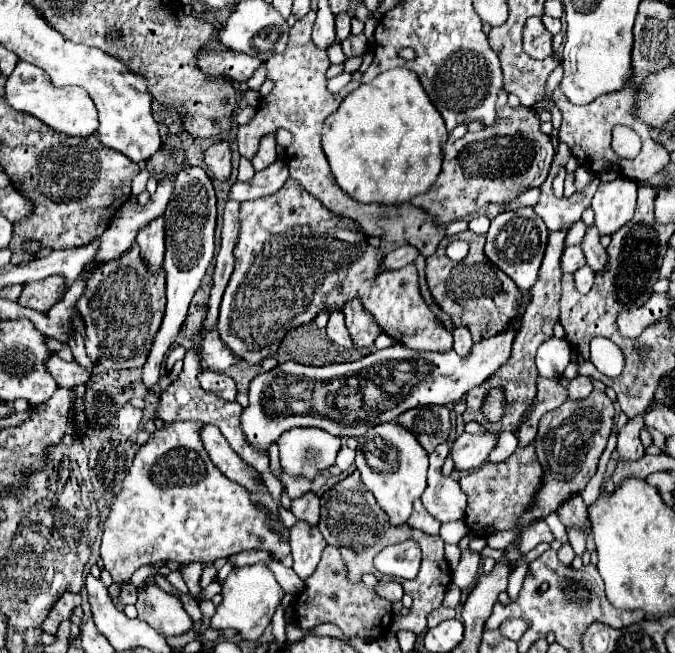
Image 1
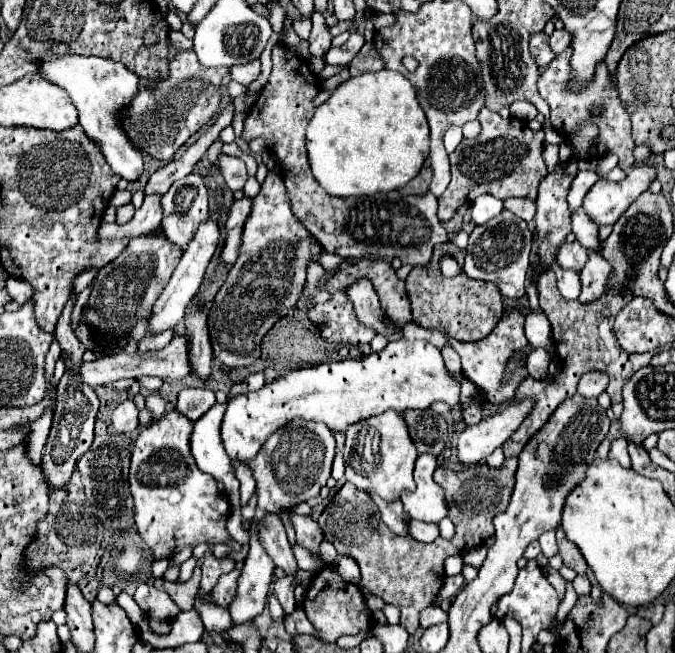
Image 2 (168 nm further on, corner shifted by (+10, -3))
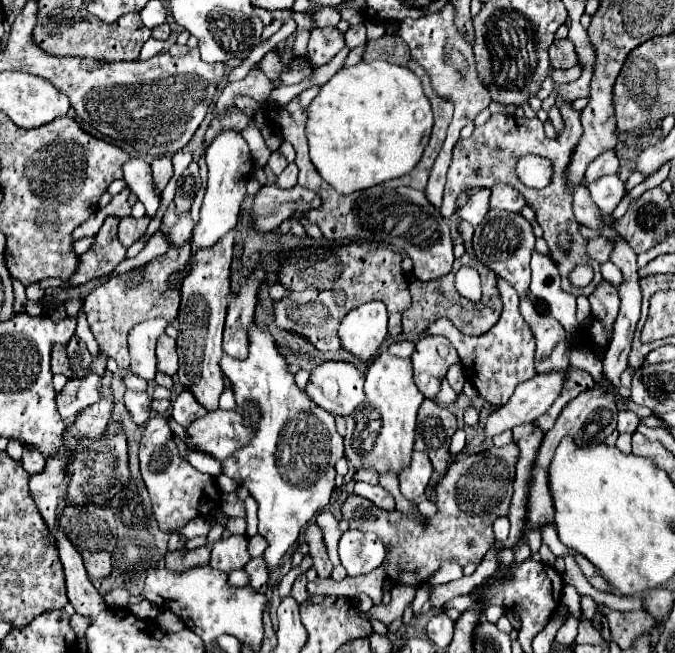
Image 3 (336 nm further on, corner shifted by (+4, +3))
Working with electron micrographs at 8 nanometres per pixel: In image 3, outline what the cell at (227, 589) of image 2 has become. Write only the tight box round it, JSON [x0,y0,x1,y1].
[244,556,270,592]

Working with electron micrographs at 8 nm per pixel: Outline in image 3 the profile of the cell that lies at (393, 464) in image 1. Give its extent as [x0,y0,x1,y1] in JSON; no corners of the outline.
[346,353,422,475]

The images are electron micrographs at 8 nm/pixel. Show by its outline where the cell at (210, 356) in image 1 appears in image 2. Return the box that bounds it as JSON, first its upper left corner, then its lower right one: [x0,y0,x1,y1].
[80,337,190,387]

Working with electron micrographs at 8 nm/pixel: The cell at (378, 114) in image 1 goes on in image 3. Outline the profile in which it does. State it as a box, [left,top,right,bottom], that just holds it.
[308,61,432,193]

